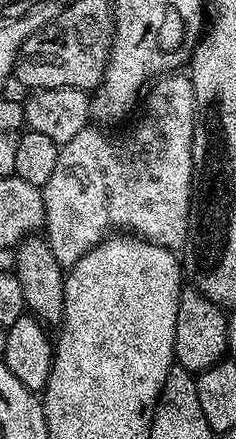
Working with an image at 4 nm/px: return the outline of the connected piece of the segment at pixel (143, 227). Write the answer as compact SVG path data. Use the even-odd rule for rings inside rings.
M166 74L156 81L144 93L143 108L145 113L137 120L133 132L125 132L122 136L112 136L112 131L102 130L97 126L90 126L75 134L71 142L60 145L61 153L59 162L55 162L55 170L51 173L51 178L47 178L45 187L42 191L43 202L45 203L45 221L43 225L43 236L48 241L51 253L55 256L61 267L65 270L72 268L83 254L87 254L95 245L100 244L114 230L124 230L129 234L136 234L143 240L150 240L152 244L158 244L164 248L181 250L189 243L189 209L191 207L191 193L193 191L193 126L197 114L197 103L193 93L193 81L185 74Z

